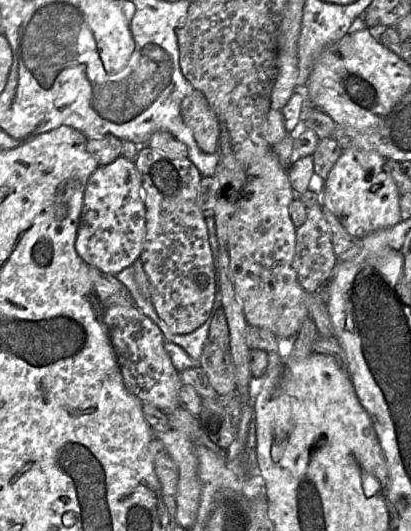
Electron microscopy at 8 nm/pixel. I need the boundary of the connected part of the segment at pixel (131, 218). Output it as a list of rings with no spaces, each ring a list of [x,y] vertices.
[[[121,155],[112,163],[98,166],[87,182],[83,198],[80,223],[75,241],[78,255],[90,266],[111,275],[116,275],[140,259],[146,234],[146,209],[140,175],[135,162]]]

